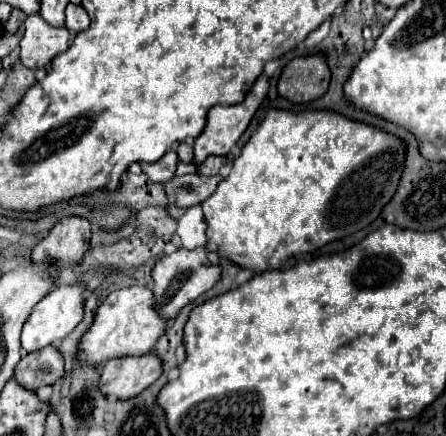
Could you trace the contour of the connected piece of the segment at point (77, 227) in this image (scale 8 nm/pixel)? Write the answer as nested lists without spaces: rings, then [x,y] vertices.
[[[71,215],[61,219],[33,249],[33,261],[57,261],[61,267],[75,265],[89,249],[91,223],[85,217]]]

